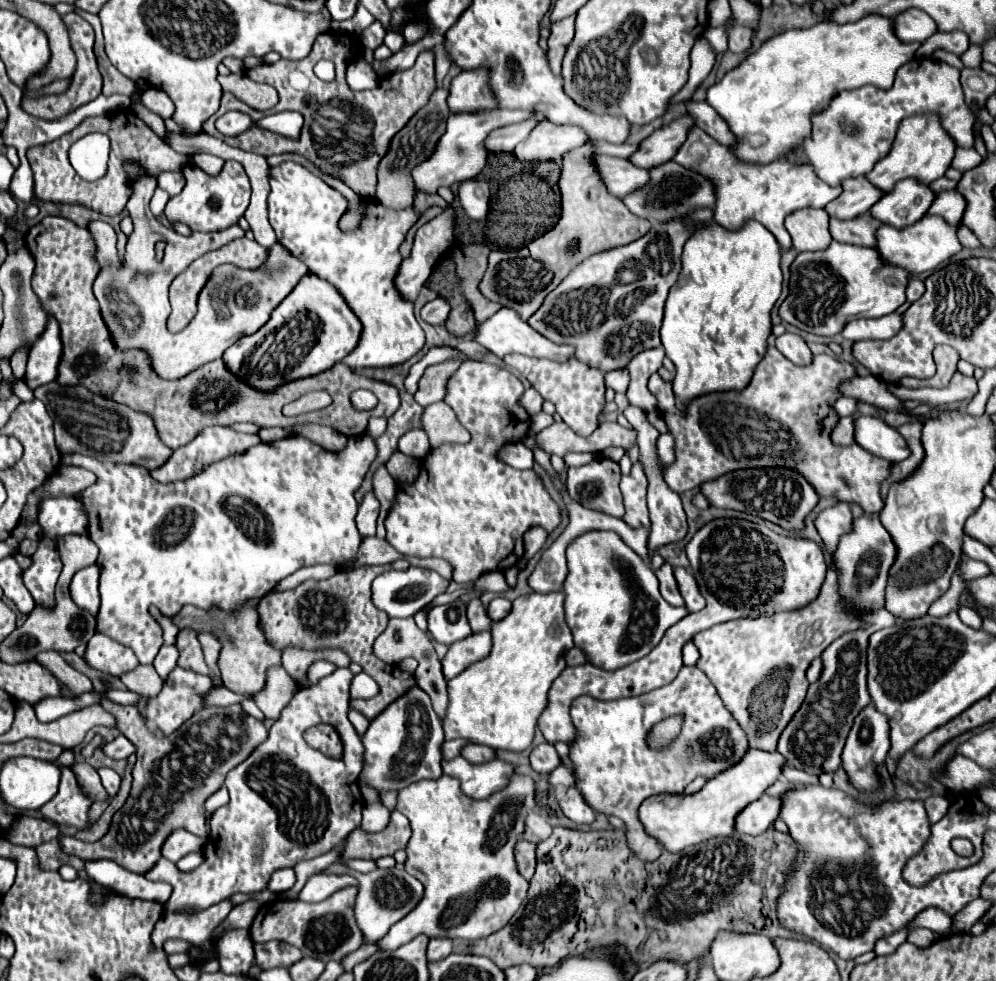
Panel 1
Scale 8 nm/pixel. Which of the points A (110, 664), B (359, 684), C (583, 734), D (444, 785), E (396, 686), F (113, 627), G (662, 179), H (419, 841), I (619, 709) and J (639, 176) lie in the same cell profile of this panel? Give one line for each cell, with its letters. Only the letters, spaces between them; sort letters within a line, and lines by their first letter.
A
B
C I
D H
E
F
G
J

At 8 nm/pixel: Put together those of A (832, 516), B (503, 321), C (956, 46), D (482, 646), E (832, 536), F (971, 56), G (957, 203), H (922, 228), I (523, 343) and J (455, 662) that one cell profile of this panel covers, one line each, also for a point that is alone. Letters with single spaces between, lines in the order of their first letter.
A E
B I
C
D J
F
G
H

